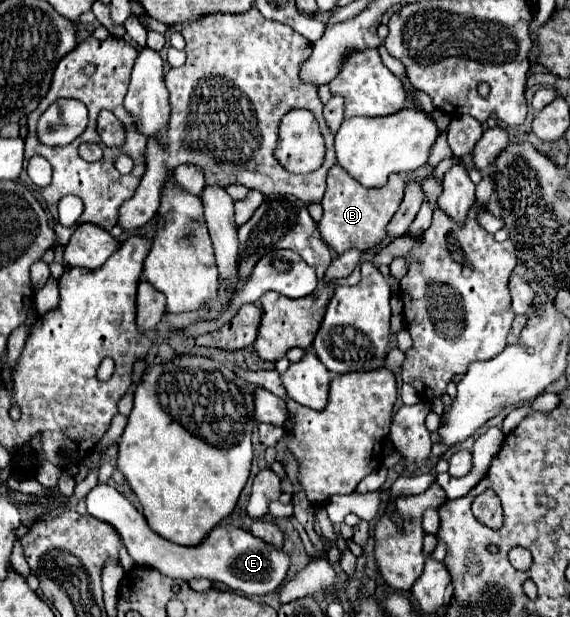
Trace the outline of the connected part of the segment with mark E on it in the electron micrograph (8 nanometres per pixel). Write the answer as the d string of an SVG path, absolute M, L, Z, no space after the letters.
M96 485L94 489L90 489L90 493L86 495L86 509L92 517L110 523L120 533L124 547L138 565L152 567L172 579L210 579L224 583L230 589L244 591L246 595L266 595L278 589L290 565L290 559L282 549L268 547L248 531L232 525L214 527L196 547L182 547L170 543L164 537L156 535L148 527L144 515L138 513L136 507L112 485Z

